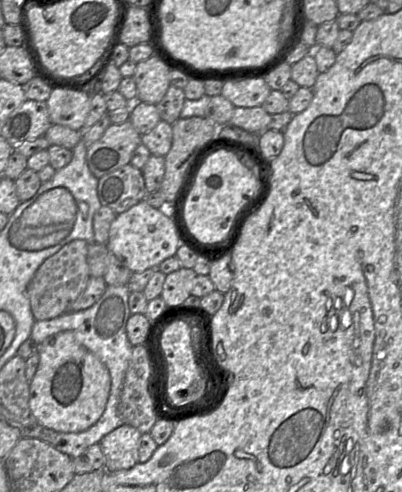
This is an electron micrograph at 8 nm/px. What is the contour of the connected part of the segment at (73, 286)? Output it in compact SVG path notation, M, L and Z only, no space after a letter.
M75 239L47 258L27 286L30 307L35 318L49 320L68 311L69 305L84 291L90 279L87 252L89 243Z

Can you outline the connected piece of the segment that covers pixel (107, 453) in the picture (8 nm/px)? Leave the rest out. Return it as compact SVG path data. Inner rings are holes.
M122 424L101 439L106 472L129 469L138 463L141 435L135 427Z

